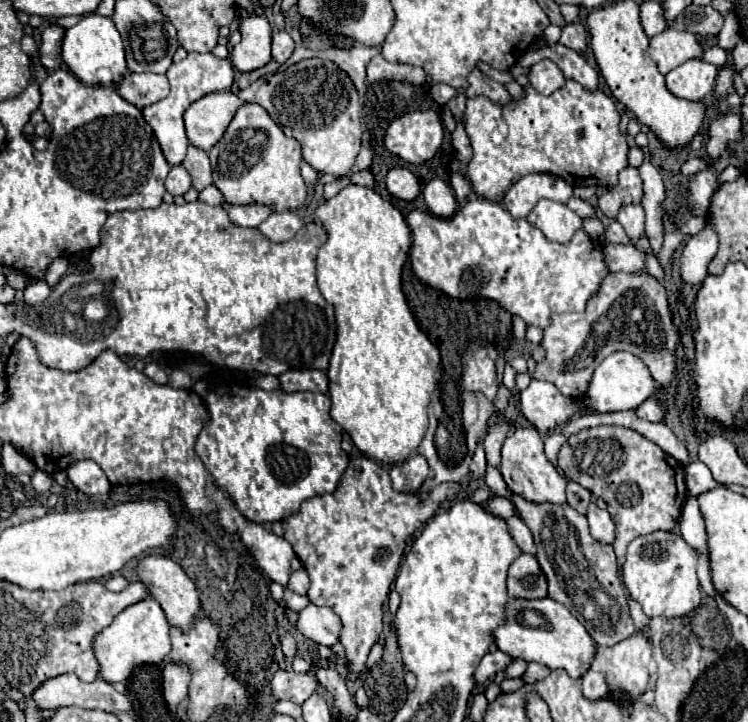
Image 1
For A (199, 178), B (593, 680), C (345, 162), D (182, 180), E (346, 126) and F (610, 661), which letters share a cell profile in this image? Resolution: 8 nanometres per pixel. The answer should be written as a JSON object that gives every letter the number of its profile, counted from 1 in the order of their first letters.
{"A":1,"B":2,"C":3,"D":4,"E":3,"F":5}

